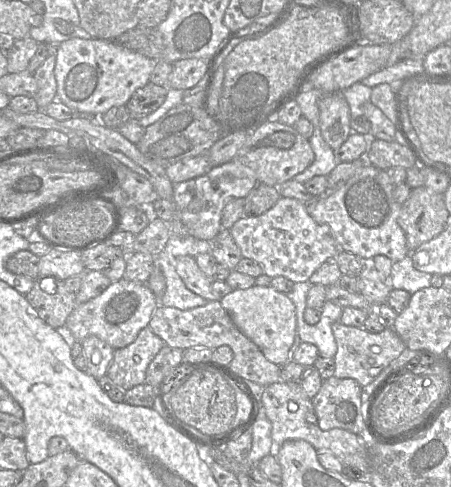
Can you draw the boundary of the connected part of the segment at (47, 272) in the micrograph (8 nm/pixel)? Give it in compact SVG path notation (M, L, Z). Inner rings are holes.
M55 246L39 260L39 277L55 277L65 280L74 275L84 274L85 267L81 259L81 252L71 250L65 246Z

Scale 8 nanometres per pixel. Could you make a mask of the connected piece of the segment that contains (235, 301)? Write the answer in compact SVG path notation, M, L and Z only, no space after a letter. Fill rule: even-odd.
M254 285L233 290L220 303L239 331L257 345L268 361L281 367L288 364L288 352L297 334L297 320L295 305L287 294L272 286Z

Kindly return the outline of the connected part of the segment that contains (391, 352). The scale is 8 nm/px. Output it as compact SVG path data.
M337 321L332 324L332 332L337 343L334 376L354 379L361 387L374 381L406 349L393 327L386 327L378 333L370 333L364 328L346 326Z

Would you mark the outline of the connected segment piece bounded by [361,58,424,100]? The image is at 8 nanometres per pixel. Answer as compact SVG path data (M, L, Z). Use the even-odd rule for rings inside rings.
M408 58L401 60L389 67L386 67L376 73L361 80L368 87L375 87L382 83L395 85L397 96L400 100L400 90L405 86L405 82L424 70L424 59Z

